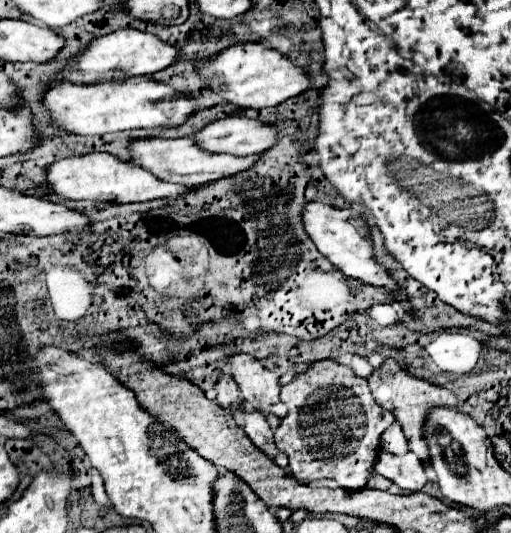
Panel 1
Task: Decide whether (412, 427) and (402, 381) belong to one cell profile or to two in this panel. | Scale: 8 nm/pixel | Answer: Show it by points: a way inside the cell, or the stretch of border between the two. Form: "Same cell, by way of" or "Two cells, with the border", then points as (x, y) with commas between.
Same cell, by way of (404, 404)

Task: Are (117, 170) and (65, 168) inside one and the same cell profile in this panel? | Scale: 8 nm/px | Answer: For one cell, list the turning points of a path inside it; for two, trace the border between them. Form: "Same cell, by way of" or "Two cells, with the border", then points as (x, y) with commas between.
Same cell, by way of (91, 170)

